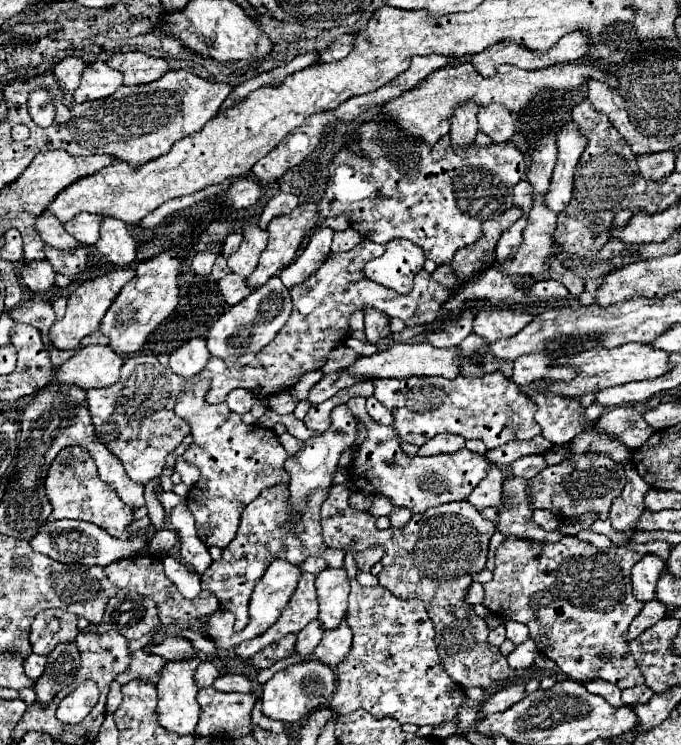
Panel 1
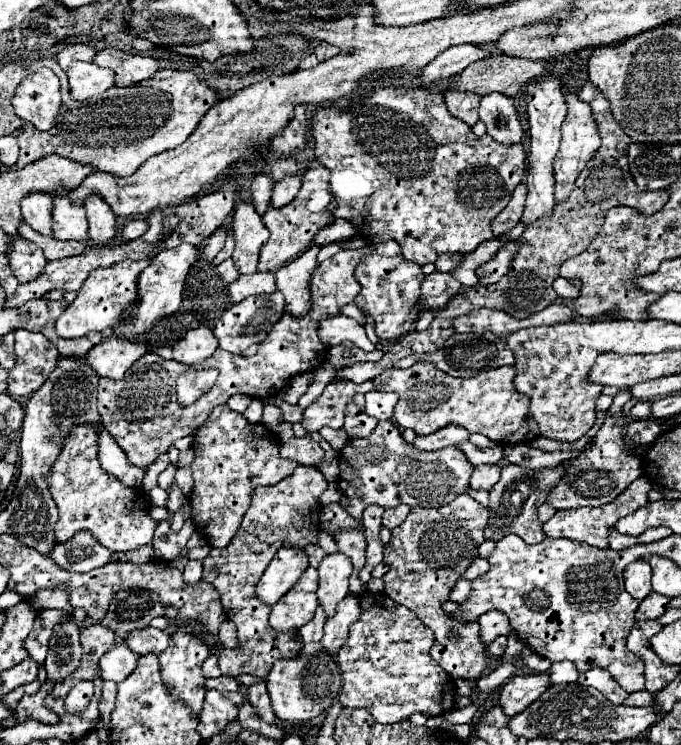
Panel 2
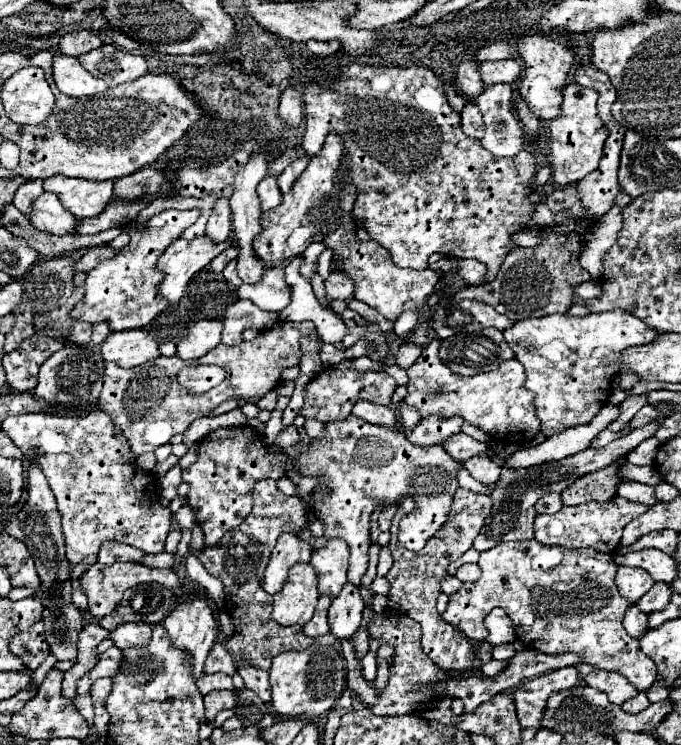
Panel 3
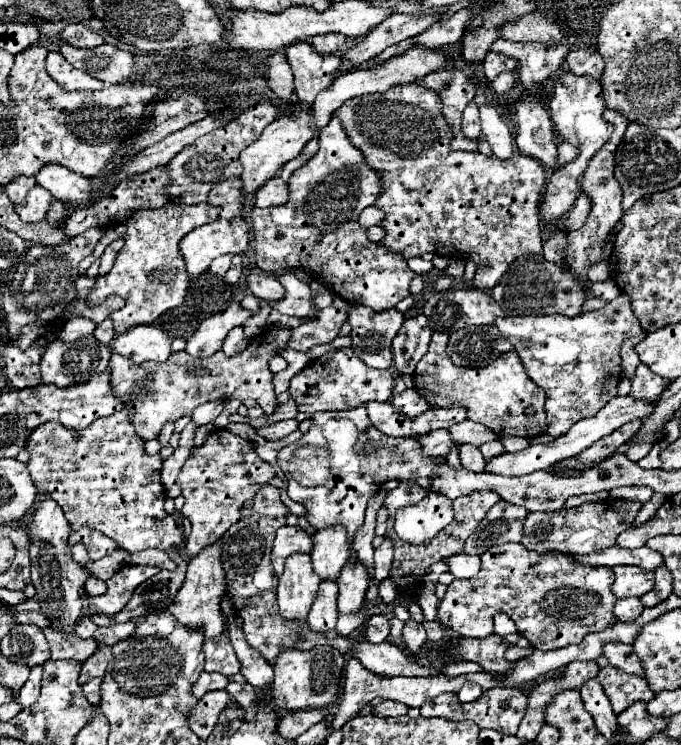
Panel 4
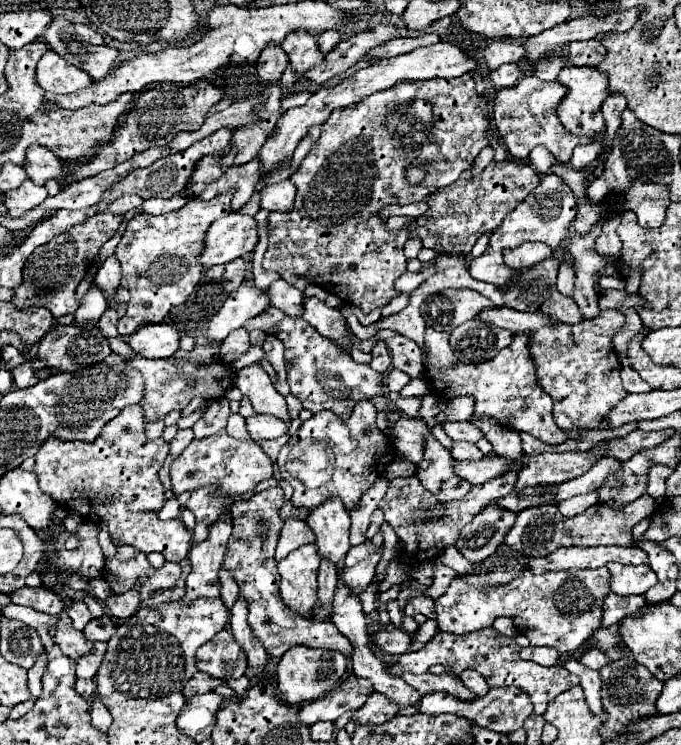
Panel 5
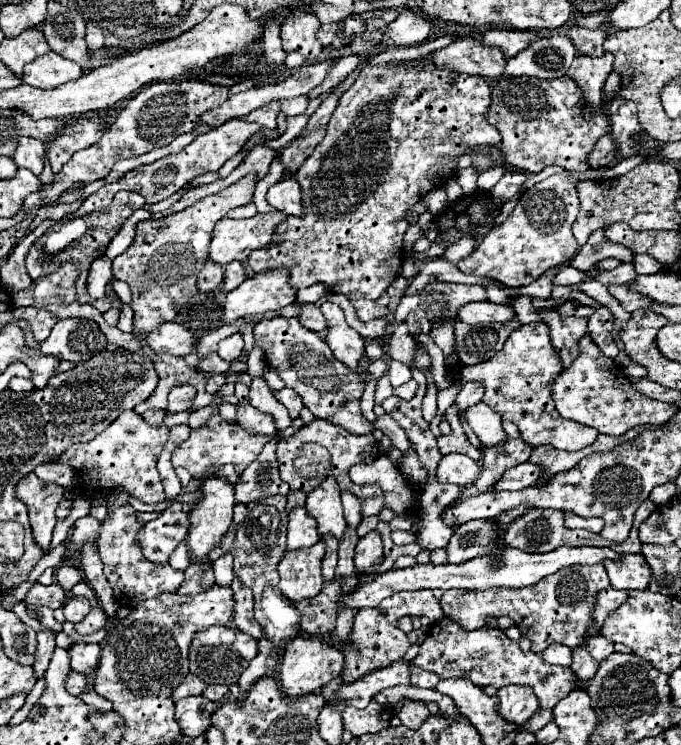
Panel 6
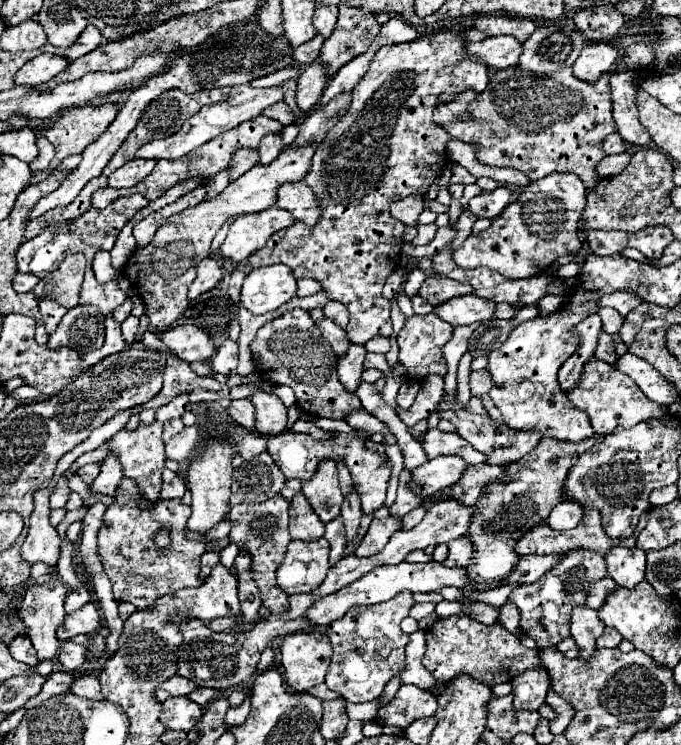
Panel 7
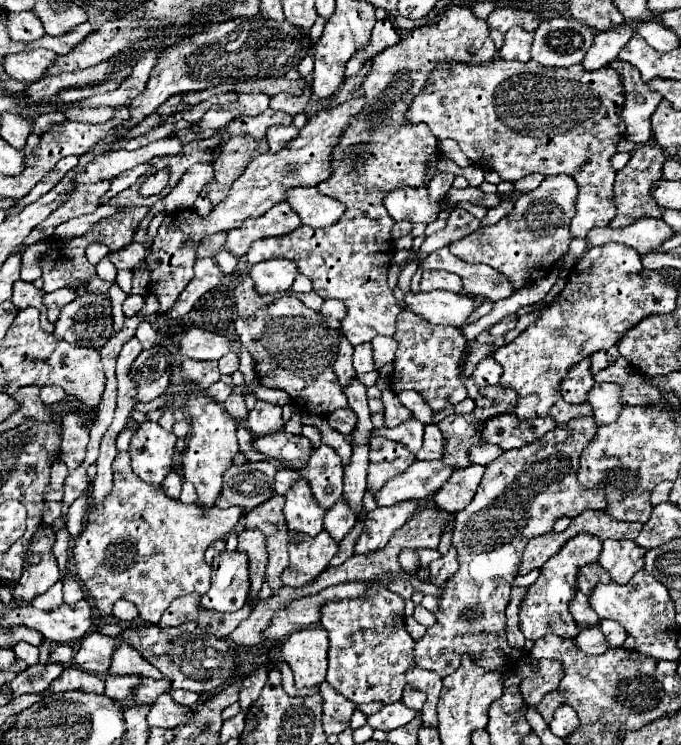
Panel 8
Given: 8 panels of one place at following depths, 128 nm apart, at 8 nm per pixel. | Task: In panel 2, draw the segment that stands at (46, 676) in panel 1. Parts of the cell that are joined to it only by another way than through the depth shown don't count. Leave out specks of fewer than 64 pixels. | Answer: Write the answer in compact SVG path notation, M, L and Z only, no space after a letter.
M66 620L54 626L52 638L50 638L50 650L48 658L44 662L48 678L58 684L66 674L72 674L74 668L78 668L80 662L80 642L78 642L78 624L74 620Z

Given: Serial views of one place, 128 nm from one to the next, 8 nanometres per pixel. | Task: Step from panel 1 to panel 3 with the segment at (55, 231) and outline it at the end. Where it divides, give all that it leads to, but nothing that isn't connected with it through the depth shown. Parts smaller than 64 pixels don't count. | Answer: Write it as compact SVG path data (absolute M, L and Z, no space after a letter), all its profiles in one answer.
M42 180L24 182L24 184L16 190L12 204L14 204L22 214L28 214L30 202L32 202L34 198L38 198L38 194L42 194L42 192L44 192L44 190L42 190Z

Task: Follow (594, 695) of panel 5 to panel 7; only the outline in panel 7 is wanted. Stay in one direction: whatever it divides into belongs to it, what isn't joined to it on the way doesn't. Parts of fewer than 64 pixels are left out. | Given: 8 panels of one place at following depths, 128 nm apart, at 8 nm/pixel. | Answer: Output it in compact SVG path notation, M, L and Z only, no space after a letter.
M574 606L572 610L572 636L580 646L580 656L590 658L596 650L596 638L602 634L604 624L598 612L588 606Z

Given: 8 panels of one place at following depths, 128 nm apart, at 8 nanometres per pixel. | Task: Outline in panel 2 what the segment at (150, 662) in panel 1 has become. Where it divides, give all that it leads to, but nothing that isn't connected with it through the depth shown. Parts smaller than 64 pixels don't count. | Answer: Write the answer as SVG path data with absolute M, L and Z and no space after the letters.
M120 644L110 648L100 659L100 678L104 681L121 682L128 678L138 662L138 654L130 652L128 646Z

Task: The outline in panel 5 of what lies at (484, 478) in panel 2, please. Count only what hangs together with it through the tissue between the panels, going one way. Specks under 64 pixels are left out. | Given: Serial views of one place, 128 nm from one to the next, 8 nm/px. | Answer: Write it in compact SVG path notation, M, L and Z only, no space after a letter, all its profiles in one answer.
M454 442L450 448L450 454L456 460L480 460L484 456L472 442Z

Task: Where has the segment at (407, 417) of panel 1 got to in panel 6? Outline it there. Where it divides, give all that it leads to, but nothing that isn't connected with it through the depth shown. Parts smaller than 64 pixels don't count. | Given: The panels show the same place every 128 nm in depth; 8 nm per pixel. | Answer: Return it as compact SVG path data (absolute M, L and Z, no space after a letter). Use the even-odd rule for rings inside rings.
M446 322L446 326L442 326L442 328L434 328L434 330L430 332L430 336L432 336L434 342L444 350L444 356L446 356L448 352L453 352L455 333L452 322ZM532 322L514 330L508 336L504 348L490 360L480 362L476 366L458 366L454 368L452 378L462 378L464 382L480 380L486 388L484 404L496 410L502 420L514 422L520 430L522 440L530 446L548 444L558 450L582 450L584 446L590 446L596 440L598 432L590 426L582 426L574 420L562 418L556 412L550 384L562 372L560 368L562 360L550 342L548 326L544 322Z

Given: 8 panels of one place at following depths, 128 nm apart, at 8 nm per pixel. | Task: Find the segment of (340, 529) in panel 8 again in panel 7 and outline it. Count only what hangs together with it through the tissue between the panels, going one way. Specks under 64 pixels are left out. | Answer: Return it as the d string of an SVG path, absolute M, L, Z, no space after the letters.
M342 516L326 522L326 534L324 538L330 542L330 564L338 562L342 558L342 552L346 548L346 528L342 522Z

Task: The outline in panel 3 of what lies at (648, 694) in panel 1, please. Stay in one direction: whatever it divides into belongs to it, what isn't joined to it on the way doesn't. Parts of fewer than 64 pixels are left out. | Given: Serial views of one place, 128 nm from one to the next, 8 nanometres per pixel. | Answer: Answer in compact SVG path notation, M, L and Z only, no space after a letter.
M640 692L636 698L626 700L626 702L622 704L622 710L628 712L628 714L638 714L638 712L642 712L646 706L650 706L650 700L646 698L644 692Z

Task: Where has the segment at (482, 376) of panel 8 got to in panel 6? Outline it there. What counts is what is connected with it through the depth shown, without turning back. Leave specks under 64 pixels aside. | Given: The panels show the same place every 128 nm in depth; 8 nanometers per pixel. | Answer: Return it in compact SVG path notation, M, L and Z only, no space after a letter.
M472 380L472 382L466 382L466 384L462 386L462 390L460 390L458 398L456 398L456 404L458 404L460 410L466 410L466 408L482 402L482 396L484 396L484 386L482 386L482 382Z

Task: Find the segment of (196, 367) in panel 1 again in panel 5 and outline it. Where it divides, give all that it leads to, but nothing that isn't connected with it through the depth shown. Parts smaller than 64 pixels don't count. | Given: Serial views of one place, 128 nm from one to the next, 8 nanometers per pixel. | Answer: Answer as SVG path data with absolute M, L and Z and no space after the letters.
M242 284L230 292L224 306L214 314L208 326L208 336L212 340L224 340L232 330L244 326L246 320L262 314L270 306L268 290Z

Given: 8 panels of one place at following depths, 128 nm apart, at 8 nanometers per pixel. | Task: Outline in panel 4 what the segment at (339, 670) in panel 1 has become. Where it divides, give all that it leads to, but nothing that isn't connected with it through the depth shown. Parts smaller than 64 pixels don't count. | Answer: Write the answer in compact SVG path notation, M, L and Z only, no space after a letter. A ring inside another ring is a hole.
M412 618L404 622L404 632L402 638L406 642L406 646L410 648L410 652L418 652L422 648L422 644L426 642L426 630L420 622L414 622ZM383 700L372 708L374 714L378 714L380 718L390 718L390 716L404 716L408 712L408 706L400 704L400 702L394 702L392 700Z

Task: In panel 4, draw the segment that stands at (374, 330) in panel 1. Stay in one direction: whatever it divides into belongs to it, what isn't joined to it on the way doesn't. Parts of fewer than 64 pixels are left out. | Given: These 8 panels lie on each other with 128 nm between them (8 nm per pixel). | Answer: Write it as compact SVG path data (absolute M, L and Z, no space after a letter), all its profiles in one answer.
M332 118L320 132L318 144L318 152L290 176L290 200L278 208L252 210L256 266L270 274L302 266L350 304L364 304L372 310L394 308L410 294L414 272L398 252L370 242L366 228L360 230L358 224L362 210L372 206L382 190L380 174L366 164L338 118Z

